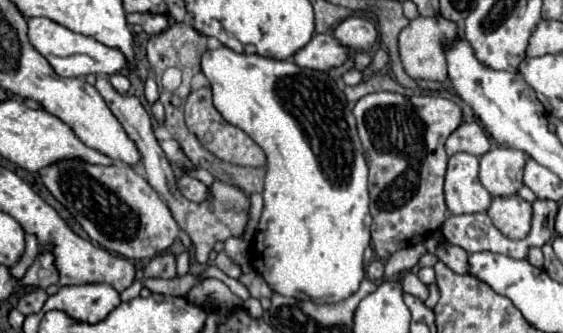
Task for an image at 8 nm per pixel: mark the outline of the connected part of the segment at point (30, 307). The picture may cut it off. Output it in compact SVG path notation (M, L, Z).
M36 288L36 290L32 290L32 292L28 292L28 294L24 294L24 296L20 298L20 302L18 302L18 310L20 310L22 314L26 314L26 316L28 316L28 314L36 314L36 312L42 310L44 300L48 300L46 290Z

